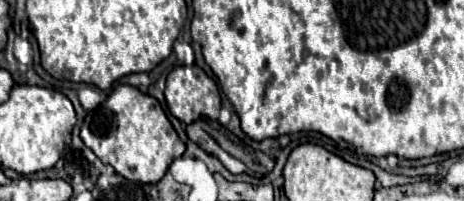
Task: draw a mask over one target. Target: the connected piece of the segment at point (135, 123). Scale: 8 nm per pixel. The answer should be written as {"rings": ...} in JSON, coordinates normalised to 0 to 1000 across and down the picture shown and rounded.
{"rings":[[[252,423],[209,542],[183,572],[175,692],[222,811],[239,821],[256,871],[278,900],[304,900],[321,920],[347,900],[369,801],[399,761],[399,711],[369,632],[343,502],[282,423]]]}

